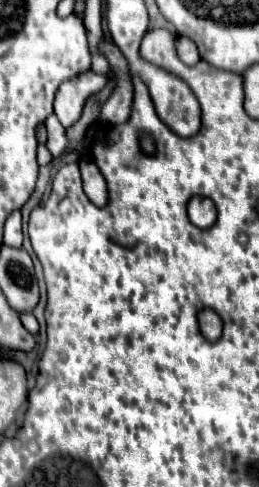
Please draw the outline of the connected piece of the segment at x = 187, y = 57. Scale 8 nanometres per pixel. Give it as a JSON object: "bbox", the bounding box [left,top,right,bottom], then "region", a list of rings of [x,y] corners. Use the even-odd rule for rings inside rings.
{"bbox":[177,36,201,66],"region":[[[179,36],[179,38],[177,38],[177,54],[179,54],[179,58],[181,58],[185,64],[189,64],[189,66],[191,66],[191,64],[197,64],[197,62],[201,60],[195,42],[189,40],[189,38],[185,38],[185,36]]]}

